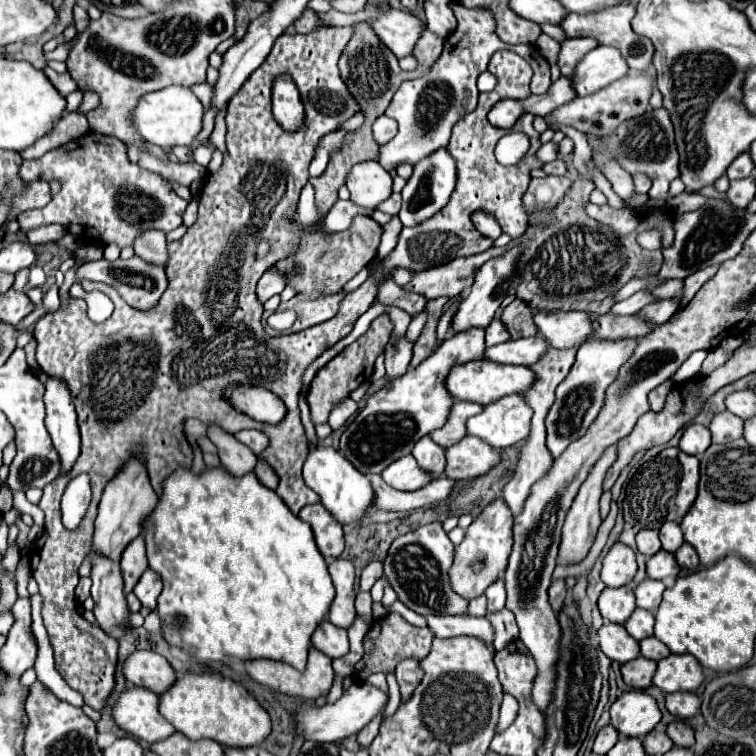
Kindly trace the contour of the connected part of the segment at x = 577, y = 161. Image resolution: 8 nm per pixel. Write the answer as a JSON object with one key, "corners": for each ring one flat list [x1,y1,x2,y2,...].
{"corners":[[557,125,556,128,562,131,565,136,569,137,574,143,573,165,577,169,578,173,591,180,592,174,585,163,591,159,592,149,587,142,586,135,568,126]]}

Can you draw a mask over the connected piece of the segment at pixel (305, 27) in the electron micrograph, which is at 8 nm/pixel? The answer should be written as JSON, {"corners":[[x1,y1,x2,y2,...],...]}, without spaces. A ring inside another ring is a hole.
{"corners":[[308,8,302,14,302,18,298,18,298,22,294,22,286,29,285,34,307,34,309,30,316,30,320,24,324,24,324,22,318,18,318,14,314,10]]}

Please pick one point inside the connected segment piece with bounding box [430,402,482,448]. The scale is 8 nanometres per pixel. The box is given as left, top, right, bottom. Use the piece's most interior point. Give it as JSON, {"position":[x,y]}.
{"position":[455,428]}

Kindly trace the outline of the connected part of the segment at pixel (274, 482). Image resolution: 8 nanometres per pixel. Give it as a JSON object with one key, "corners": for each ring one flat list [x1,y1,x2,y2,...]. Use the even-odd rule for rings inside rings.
{"corners":[[260,458,258,460,258,464,256,464,256,468,254,468,254,474,258,476,258,480,266,486,266,488,276,488,278,486,278,476,274,474,274,470,270,468,270,466,266,466,266,462]]}

